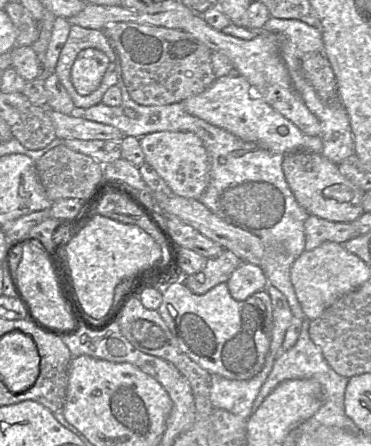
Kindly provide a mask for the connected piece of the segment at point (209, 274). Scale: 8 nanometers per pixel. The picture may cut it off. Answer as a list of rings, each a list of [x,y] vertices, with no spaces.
[[[224,249],[217,258],[209,258],[202,271],[183,277],[183,282],[193,293],[205,294],[218,284],[226,283],[241,263],[232,251]]]

